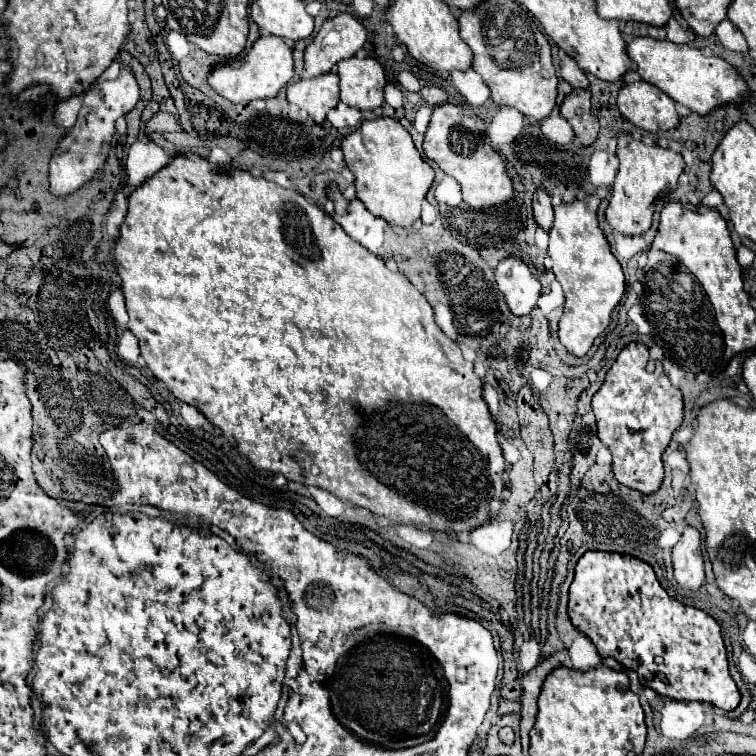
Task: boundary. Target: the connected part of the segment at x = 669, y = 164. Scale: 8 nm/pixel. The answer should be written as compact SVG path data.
M626 135L618 137L616 155L620 159L620 169L612 183L612 197L606 209L606 219L618 233L642 235L652 225L656 197L676 187L676 181L684 169L684 159L680 153L658 145L644 145L636 139L626 141Z

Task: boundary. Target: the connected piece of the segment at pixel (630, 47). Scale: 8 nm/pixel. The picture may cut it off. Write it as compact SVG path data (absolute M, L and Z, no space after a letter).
M634 37L626 45L626 53L634 61L634 67L644 81L656 85L668 97L682 103L694 113L706 115L716 105L742 101L748 95L748 87L744 79L732 65L728 65L722 57L716 57L716 55L706 57L696 47L676 45L672 41L660 41L650 37Z

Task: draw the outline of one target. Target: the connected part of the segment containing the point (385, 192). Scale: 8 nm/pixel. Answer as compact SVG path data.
M392 117L366 119L362 125L342 139L346 165L356 175L358 199L366 209L384 217L392 227L408 227L420 219L420 207L434 179L434 169L422 159L412 143L410 133Z

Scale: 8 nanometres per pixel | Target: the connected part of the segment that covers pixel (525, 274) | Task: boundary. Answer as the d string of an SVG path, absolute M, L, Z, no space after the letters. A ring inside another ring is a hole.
M506 257L498 263L496 283L510 311L518 317L528 315L540 297L540 281L532 273L532 267L520 257Z

